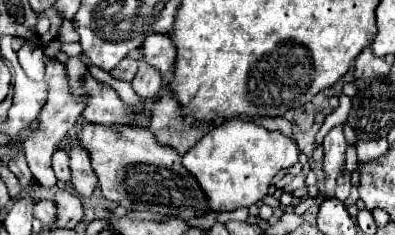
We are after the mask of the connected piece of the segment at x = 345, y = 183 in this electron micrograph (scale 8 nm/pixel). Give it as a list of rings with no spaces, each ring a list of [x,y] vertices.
[[[343,171],[339,177],[337,177],[337,187],[335,187],[335,197],[339,199],[339,201],[345,201],[347,199],[347,195],[349,195],[349,191],[351,191],[351,175],[347,173],[347,171]]]

